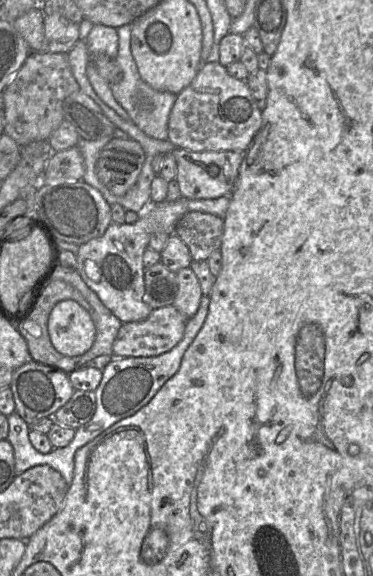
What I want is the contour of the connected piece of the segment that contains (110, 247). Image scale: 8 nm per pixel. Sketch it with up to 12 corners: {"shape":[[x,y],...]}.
{"shape":[[188,199],[150,204],[79,245],[77,271],[122,323],[144,320],[144,252]]}

